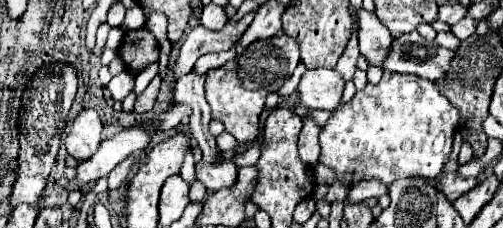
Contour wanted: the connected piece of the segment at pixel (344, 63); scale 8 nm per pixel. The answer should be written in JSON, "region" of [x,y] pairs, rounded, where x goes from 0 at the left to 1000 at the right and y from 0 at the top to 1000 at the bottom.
{"region":[[[704,96],[704,149],[700,149],[700,175],[696,175],[696,193],[692,193],[692,202],[688,202],[688,219],[684,219],[684,246],[672,263],[672,281],[668,281],[668,298],[664,298],[664,307],[684,342],[684,360],[700,351],[700,333],[704,333],[704,316],[708,316],[712,246],[716,246],[716,228],[712,228],[708,96]]]}

